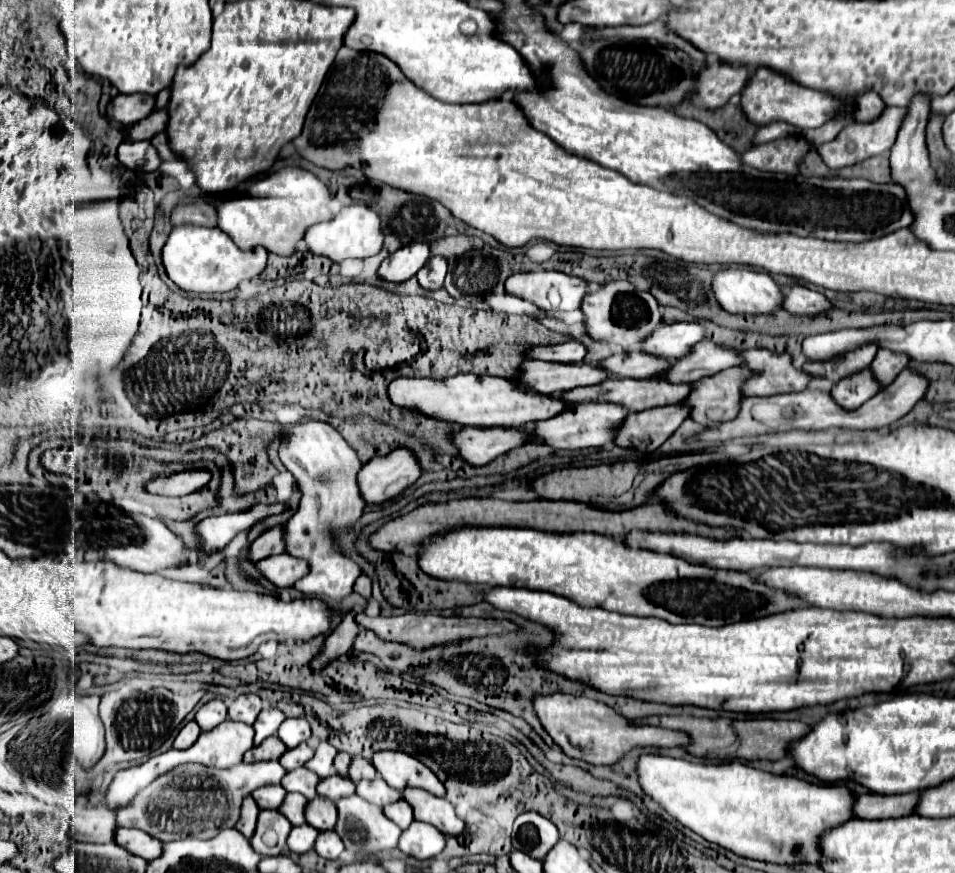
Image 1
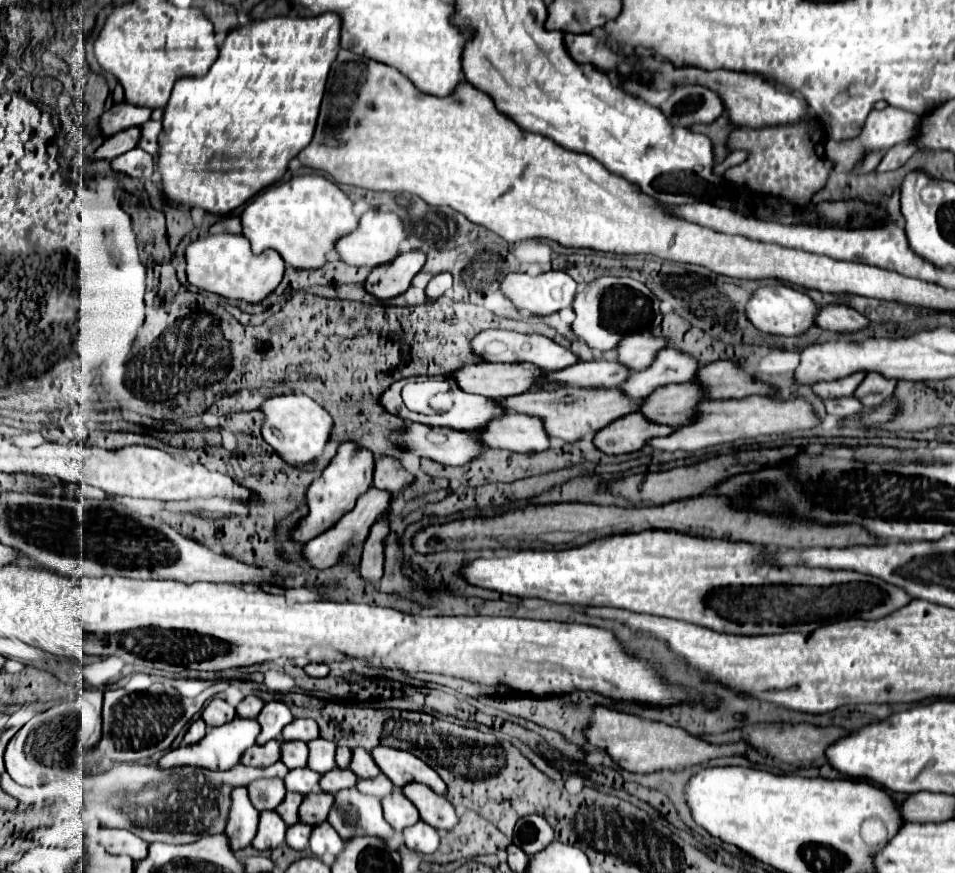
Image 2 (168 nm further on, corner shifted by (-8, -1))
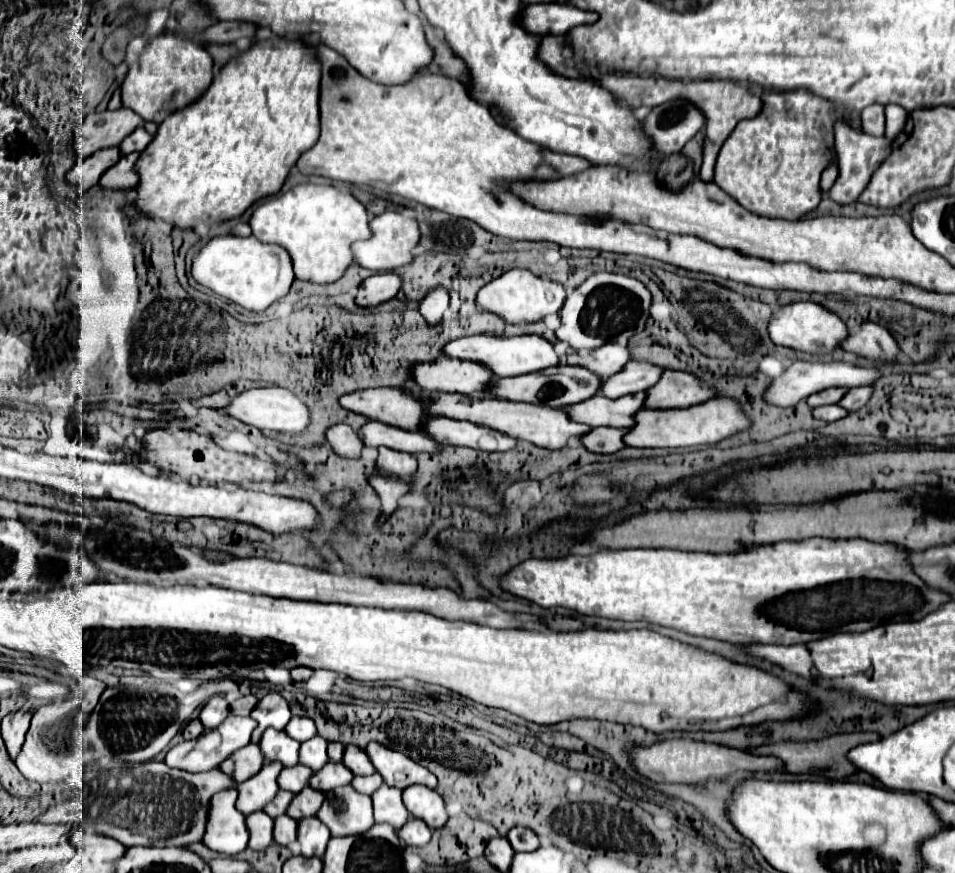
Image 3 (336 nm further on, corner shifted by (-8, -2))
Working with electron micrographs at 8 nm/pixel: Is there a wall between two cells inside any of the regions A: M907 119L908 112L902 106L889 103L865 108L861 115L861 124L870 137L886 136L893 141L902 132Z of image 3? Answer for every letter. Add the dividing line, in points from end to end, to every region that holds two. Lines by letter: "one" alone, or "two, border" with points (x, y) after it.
A: two, border (884, 105), (885, 120), (884, 135)

